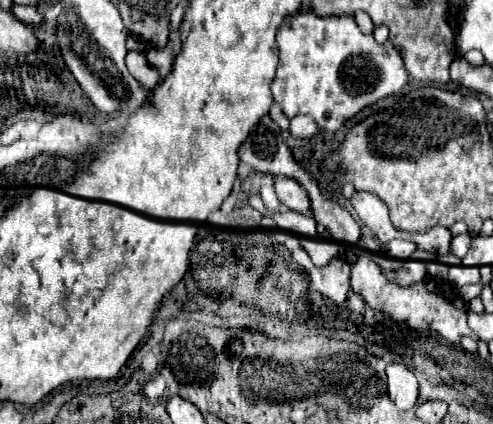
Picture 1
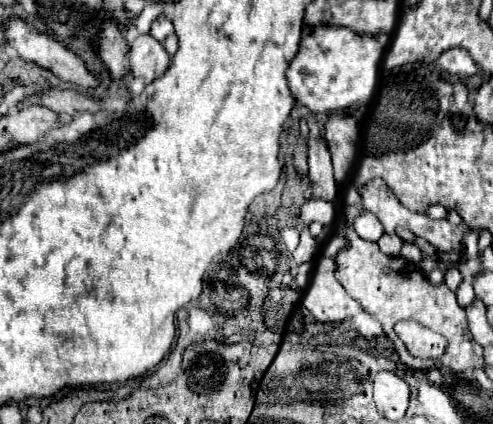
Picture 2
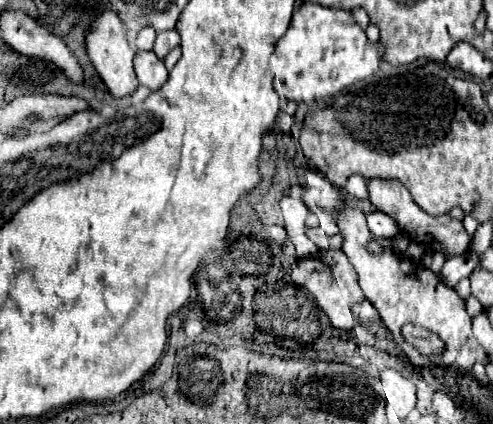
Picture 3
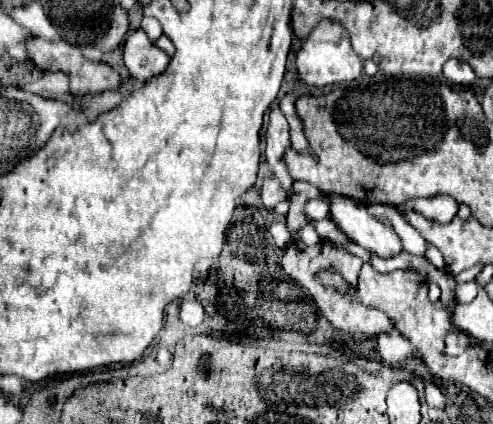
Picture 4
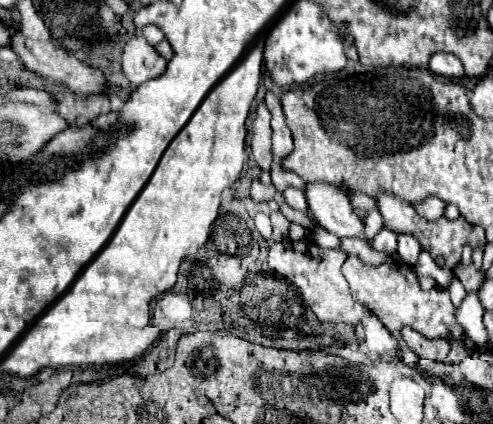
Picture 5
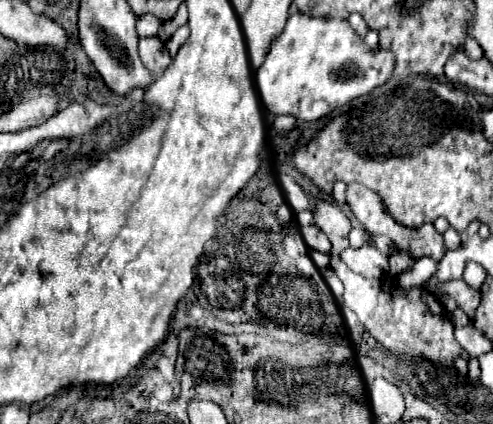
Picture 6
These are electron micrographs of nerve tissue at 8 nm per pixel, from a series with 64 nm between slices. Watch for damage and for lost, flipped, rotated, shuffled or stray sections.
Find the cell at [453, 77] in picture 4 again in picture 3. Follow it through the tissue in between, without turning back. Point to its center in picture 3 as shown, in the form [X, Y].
[464, 56]

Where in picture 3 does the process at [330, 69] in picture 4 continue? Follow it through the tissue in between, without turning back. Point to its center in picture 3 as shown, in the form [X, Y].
[322, 50]

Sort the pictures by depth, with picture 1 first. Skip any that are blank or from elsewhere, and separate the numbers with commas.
1, 6, 3, 2, 5, 4

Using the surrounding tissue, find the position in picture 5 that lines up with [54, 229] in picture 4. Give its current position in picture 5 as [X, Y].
[56, 236]

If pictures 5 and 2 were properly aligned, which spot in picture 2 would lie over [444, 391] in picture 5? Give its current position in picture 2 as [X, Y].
[431, 386]

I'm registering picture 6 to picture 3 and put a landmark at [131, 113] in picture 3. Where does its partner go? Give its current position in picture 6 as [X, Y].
[134, 101]

